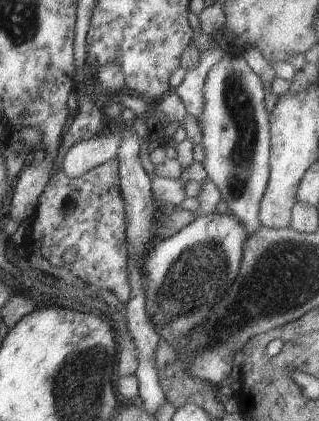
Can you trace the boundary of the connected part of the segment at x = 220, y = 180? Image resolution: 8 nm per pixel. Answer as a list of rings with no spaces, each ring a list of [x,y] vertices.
[[[238,49],[225,52],[207,73],[203,89],[205,107],[197,117],[205,151],[202,165],[249,236],[263,226],[259,221],[260,203],[269,181],[270,123],[265,108],[265,87]]]

